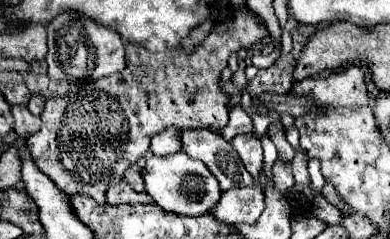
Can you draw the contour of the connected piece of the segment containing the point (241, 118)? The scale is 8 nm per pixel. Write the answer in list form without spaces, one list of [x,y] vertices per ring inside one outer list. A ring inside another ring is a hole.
[[[234,107],[230,109],[230,121],[228,125],[220,131],[226,139],[232,139],[236,133],[252,133],[252,135],[259,138],[254,127],[252,127],[252,119],[250,115],[242,109],[242,107]]]

